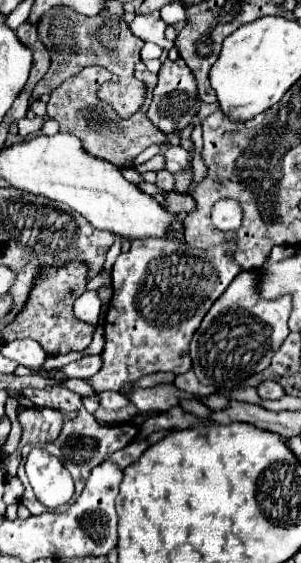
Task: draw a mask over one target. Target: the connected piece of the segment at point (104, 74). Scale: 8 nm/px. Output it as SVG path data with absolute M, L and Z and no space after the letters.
M84 67L78 75L68 77L62 85L58 85L52 93L50 93L50 101L48 101L48 115L52 119L58 121L60 131L64 133L72 133L74 137L78 137L82 141L82 147L86 153L98 157L98 159L106 159L118 167L124 167L126 159L136 157L138 153L142 153L146 147L150 147L152 143L166 143L166 135L162 131L158 131L152 121L148 119L146 111L150 106L153 90L156 87L156 75L150 71L142 71L142 73L134 73L136 79L148 83L148 99L144 103L144 107L128 117L128 119L120 119L106 103L102 103L98 99L98 87L106 81L112 79L112 73L106 71L104 67Z

